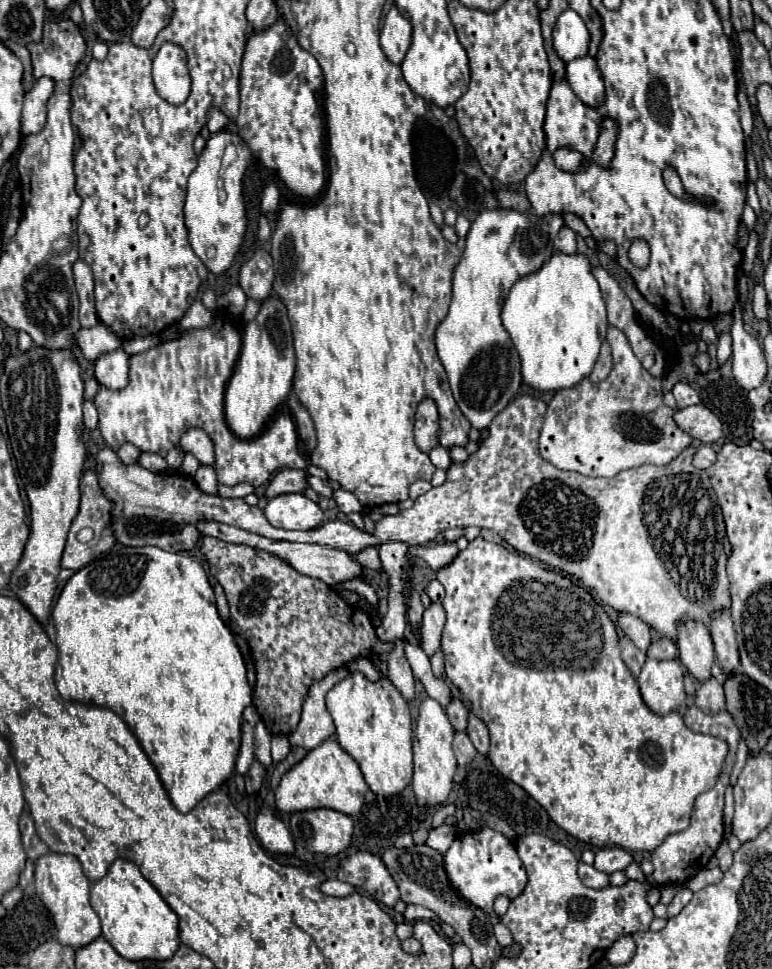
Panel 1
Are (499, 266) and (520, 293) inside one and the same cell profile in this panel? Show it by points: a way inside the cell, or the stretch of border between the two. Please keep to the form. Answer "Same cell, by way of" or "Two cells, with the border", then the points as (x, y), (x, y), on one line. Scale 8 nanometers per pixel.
Two cells, with the border (516, 348), (509, 332), (505, 330), (502, 323), (503, 304), (513, 284), (519, 278), (540, 270), (540, 267), (545, 262), (548, 262), (555, 252)

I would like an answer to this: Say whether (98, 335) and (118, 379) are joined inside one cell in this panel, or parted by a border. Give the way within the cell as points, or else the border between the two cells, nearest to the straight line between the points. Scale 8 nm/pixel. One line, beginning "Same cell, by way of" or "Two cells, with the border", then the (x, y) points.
Two cells, with the border (92, 363), (101, 354), (112, 352), (121, 347)

